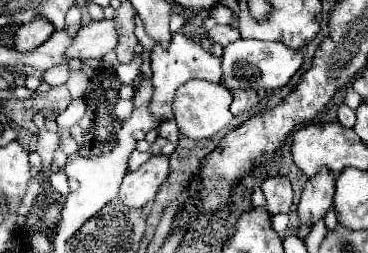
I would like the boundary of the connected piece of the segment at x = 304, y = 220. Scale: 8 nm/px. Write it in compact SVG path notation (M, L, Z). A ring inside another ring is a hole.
M321 171L313 179L307 181L301 201L297 205L297 215L299 215L299 227L315 225L325 217L333 203L333 193L335 193L335 175L329 171Z

